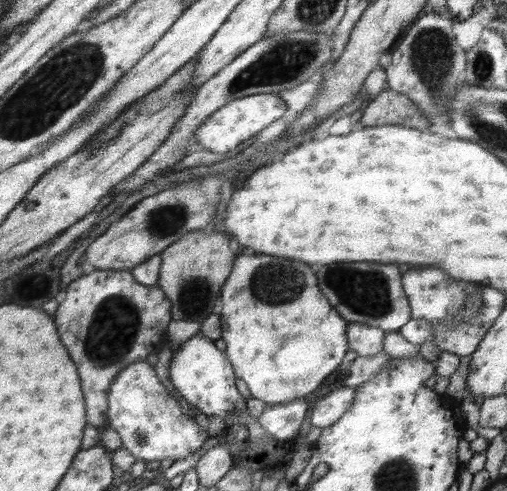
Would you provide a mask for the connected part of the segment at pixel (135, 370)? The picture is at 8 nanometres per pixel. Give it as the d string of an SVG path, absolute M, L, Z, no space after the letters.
M146 359L130 364L116 377L116 381L110 387L108 414L109 426L120 435L122 447L126 448L134 457L146 462L168 458L175 462L184 459L188 455L196 453L208 439L208 433L200 431L198 425L182 413L178 403L170 397L170 393L164 389L160 379L156 377L154 367L150 363L146 363Z

